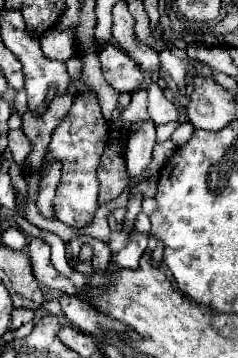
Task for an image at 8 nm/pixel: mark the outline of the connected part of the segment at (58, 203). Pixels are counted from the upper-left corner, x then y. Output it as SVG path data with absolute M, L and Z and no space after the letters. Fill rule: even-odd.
M95 92L77 96L67 116L53 130L47 154L57 156L57 160L63 162L62 176L59 188L57 188L57 196L55 196L55 210L57 210L57 220L61 220L63 224L71 228L81 228L81 226L91 224L99 208L97 204L97 194L99 194L97 166L101 162L103 150L107 144L107 136L109 136L109 126L101 114L101 106L99 106Z

